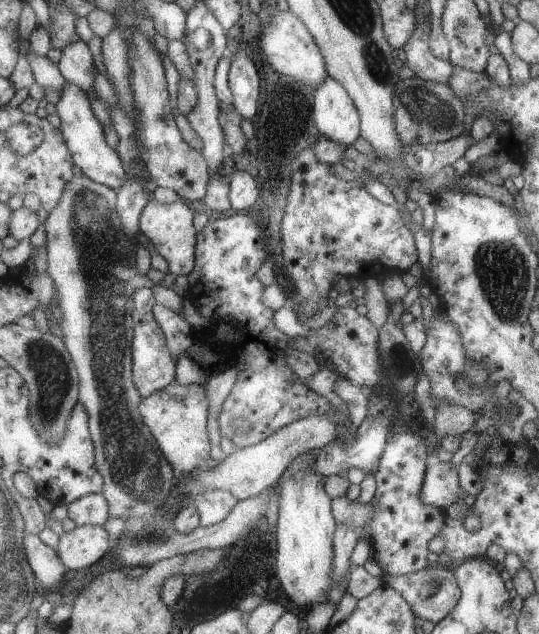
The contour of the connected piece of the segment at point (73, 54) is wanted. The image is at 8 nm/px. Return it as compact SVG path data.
M79 40L66 47L58 64L69 83L80 86L87 94L96 92L97 66L91 48Z

